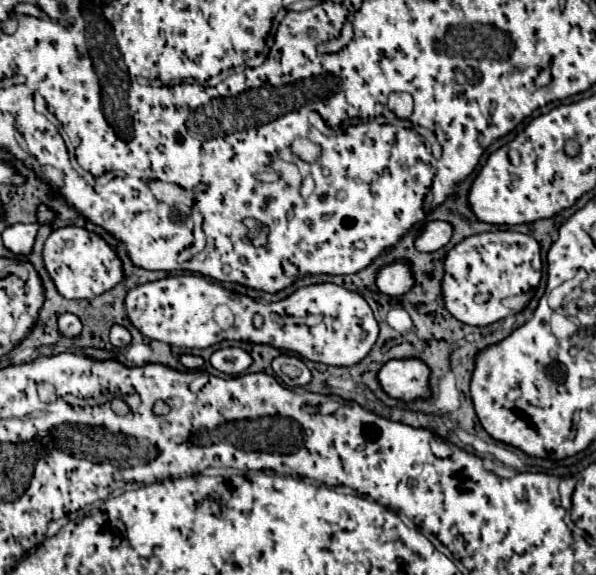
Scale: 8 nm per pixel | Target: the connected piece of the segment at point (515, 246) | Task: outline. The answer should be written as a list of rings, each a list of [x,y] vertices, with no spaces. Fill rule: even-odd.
[[[492,231],[492,233],[470,236],[454,246],[446,255],[444,267],[446,267],[446,277],[442,281],[444,283],[442,293],[444,293],[446,309],[462,323],[474,327],[486,327],[508,315],[518,313],[528,305],[528,303],[518,303],[516,307],[510,307],[504,303],[504,299],[524,297],[526,301],[530,301],[540,285],[543,265],[541,248],[534,237],[516,231]]]

